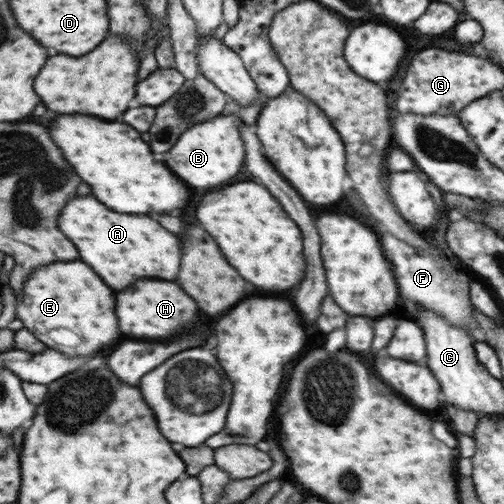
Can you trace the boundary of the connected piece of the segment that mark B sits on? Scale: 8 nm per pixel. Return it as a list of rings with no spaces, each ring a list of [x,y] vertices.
[[[228,114],[189,128],[183,132],[183,140],[171,148],[171,156],[167,156],[165,164],[171,164],[171,168],[175,168],[175,172],[179,172],[179,176],[183,176],[193,188],[215,188],[227,184],[243,166],[243,142],[235,126],[239,121],[238,114]]]

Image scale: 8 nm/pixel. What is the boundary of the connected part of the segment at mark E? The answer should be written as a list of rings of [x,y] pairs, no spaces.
[[[59,262],[51,264],[51,268],[43,268],[43,272],[35,272],[35,276],[27,280],[27,292],[17,296],[15,306],[17,318],[45,346],[57,350],[75,350],[61,352],[69,358],[91,356],[95,354],[93,350],[105,350],[121,338],[113,310],[115,296],[111,288],[107,288],[101,278],[83,262]]]

